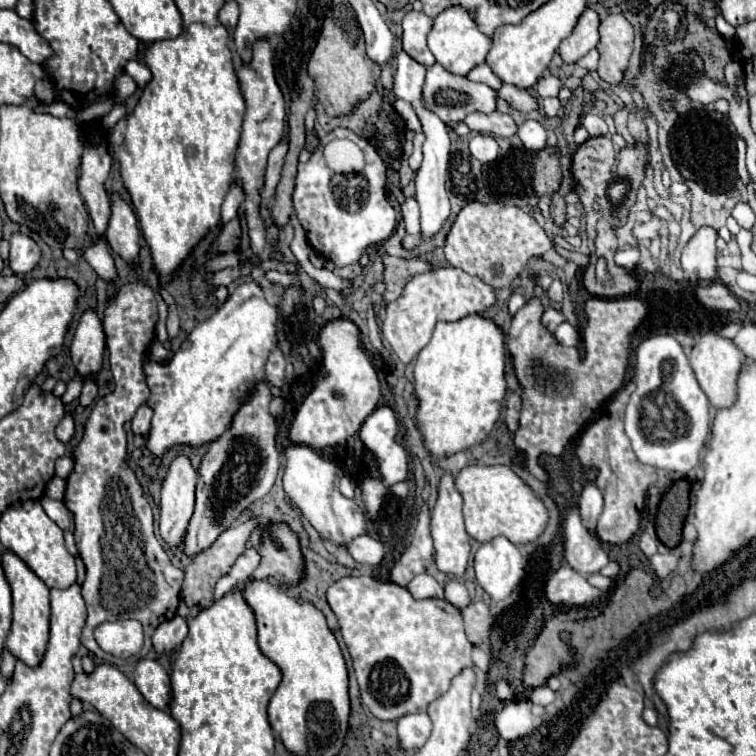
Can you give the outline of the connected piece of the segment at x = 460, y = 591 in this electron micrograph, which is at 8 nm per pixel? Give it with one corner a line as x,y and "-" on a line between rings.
449,578
449,580
445,582
445,600
451,602
451,604
453,604
455,608
459,608
459,610
465,608
465,606
471,602
465,584
463,584
461,580
453,580
453,578

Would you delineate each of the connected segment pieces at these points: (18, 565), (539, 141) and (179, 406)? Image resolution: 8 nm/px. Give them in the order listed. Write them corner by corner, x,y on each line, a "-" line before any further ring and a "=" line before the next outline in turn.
5,550
1,554
1,564
13,592
13,622
5,648
25,664
37,666
49,640
49,588
17,554
=
525,120
523,124
519,124
517,134
527,150
541,150
547,146
547,134
537,120
=
245,282
233,290
209,320
189,334
167,364
151,360
145,364
151,388
149,406
155,412
147,442
153,456
161,458
175,444
209,444
227,430
249,386
265,376
267,356
277,344
275,324
277,308
265,302
263,290
255,282

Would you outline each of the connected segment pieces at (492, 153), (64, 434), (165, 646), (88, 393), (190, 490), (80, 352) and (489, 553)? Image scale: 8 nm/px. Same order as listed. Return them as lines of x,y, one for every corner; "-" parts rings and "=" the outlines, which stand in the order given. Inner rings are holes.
475,134
475,136
471,136
469,150
471,150
471,156
477,158
479,162
483,162
483,164
493,162
499,156
499,146
497,146
495,138
489,136
489,134
=
67,413
60,424
56,427
55,434
57,439
63,443
68,443
75,433
76,421
74,417
=
195,604
189,612
189,616
181,618
181,616
175,616
173,620
167,620
165,624
159,624
157,630
153,632
153,648
161,654
161,652
171,652
175,650
183,638
187,636
187,622
197,616
201,612
201,604
=
89,376
89,380
85,380
85,384
83,384
83,392
79,396
79,404
89,406
89,404
93,404
95,396
97,396
97,380
95,380
95,376
=
177,454
169,464
161,486
161,522
159,530
169,546
179,546
195,504
197,470
185,454
=
89,308
81,314
69,350
75,368
83,374
83,378
91,372
97,374
101,370
105,352
105,334
95,310
=
503,536
481,544
473,564
477,582
493,600
507,598
525,574
521,552

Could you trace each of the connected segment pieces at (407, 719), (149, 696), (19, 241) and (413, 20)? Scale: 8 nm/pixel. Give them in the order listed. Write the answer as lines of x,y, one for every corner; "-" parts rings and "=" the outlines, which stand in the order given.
425,712
409,714
397,720
397,740
399,748
405,752
421,748
429,738
429,732
431,732
431,720
=
149,658
139,660
133,670
133,682
151,706
155,706
159,710
167,708
171,684
169,684
169,676
167,676
165,668
159,662
149,660
=
15,232
11,236
11,256
9,256
9,266
15,274
27,274
35,268
35,264
39,262
41,250
37,246
37,242
23,234
23,232
=
409,10
403,18
403,50
423,66
433,66
435,56
429,52
427,46
427,32
433,26
433,18
425,12

